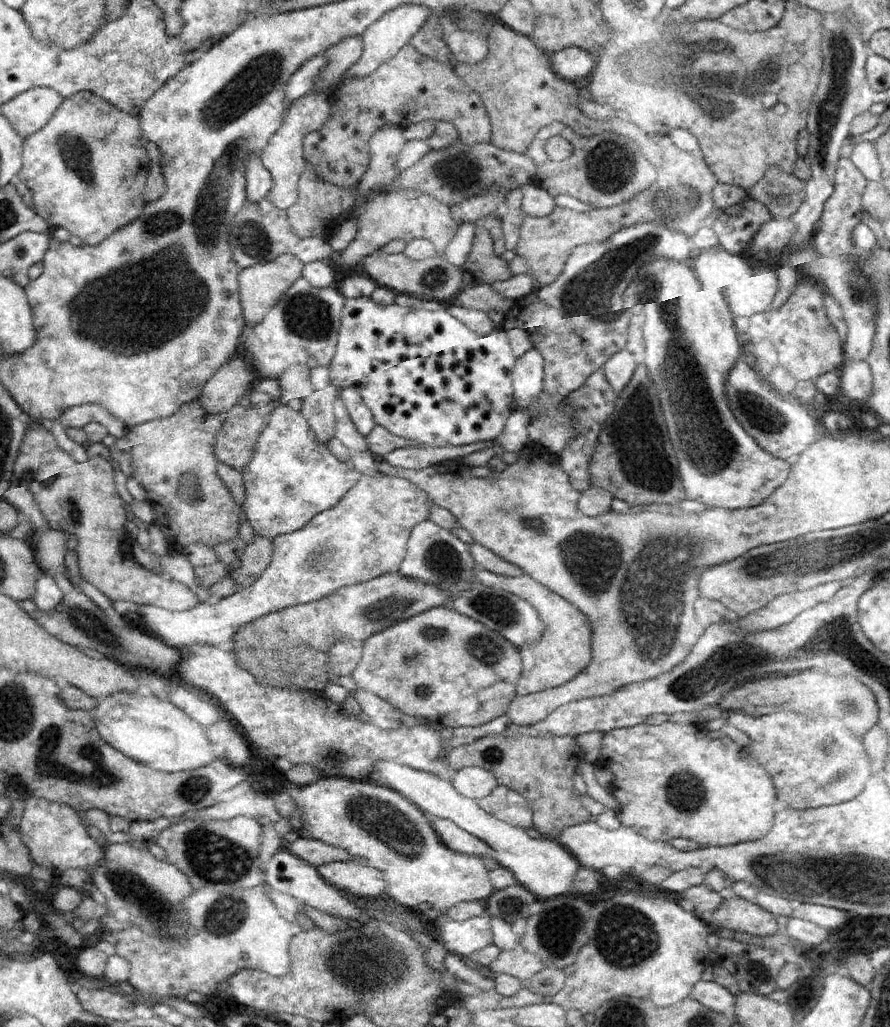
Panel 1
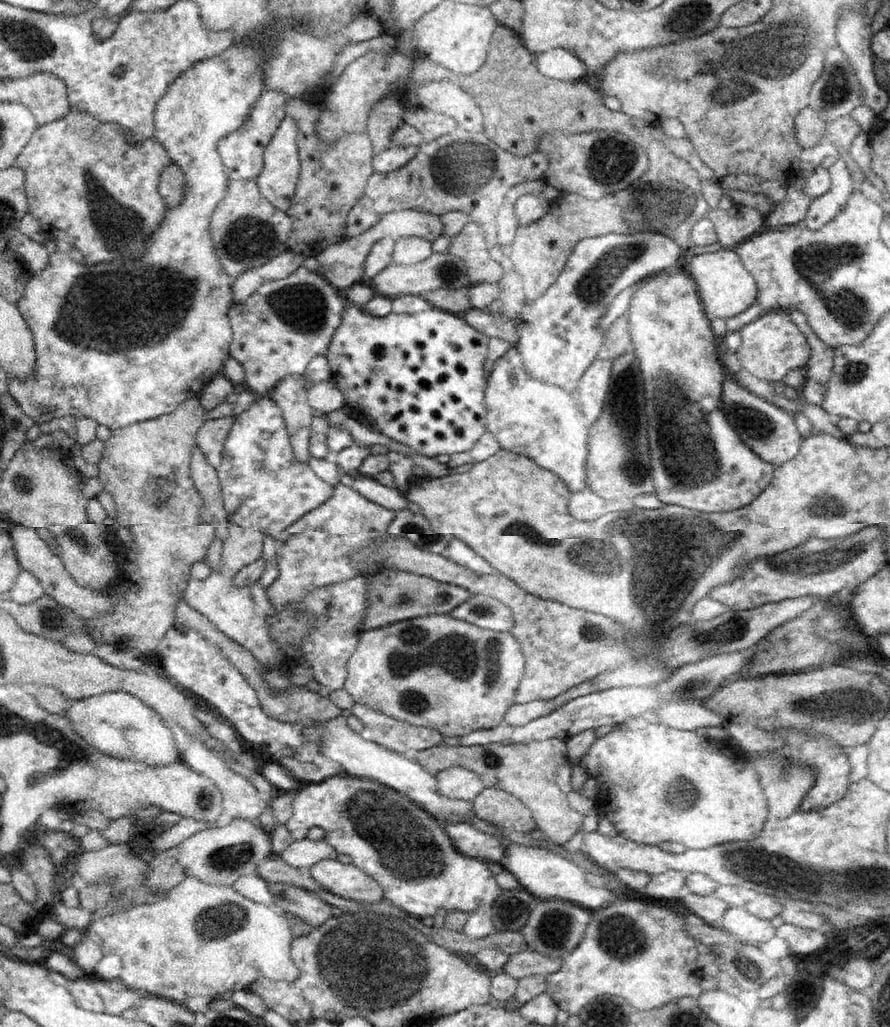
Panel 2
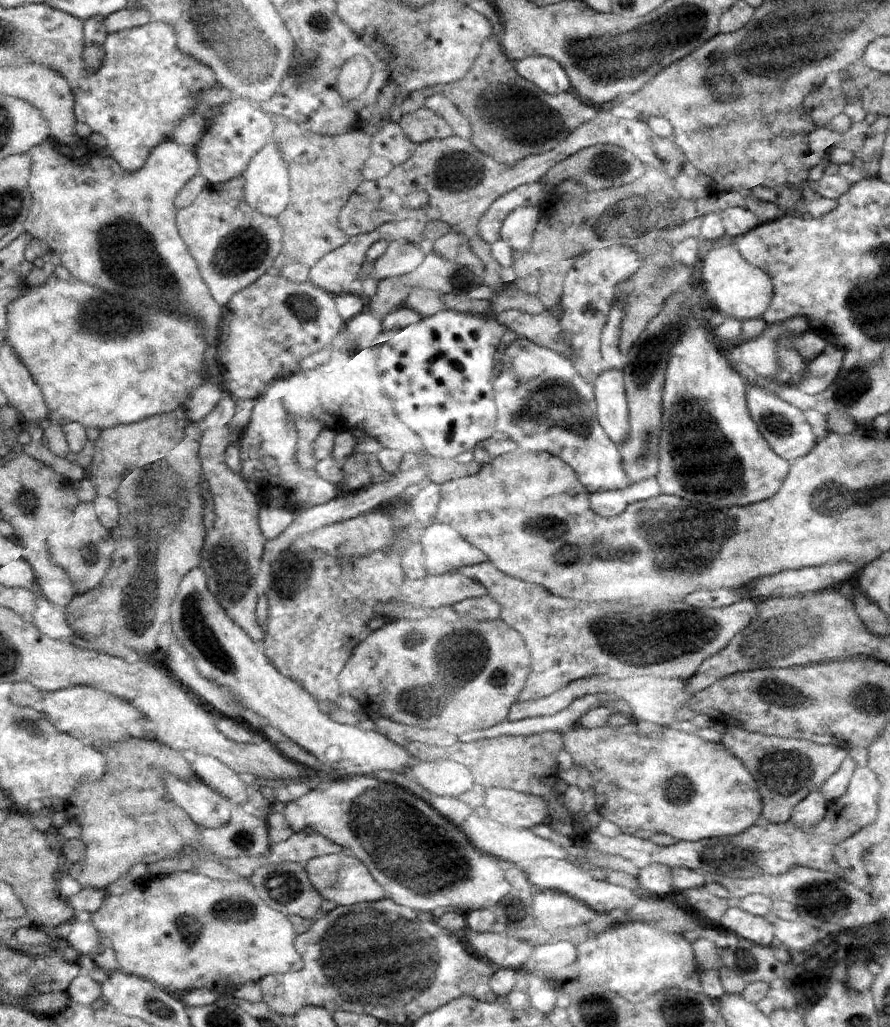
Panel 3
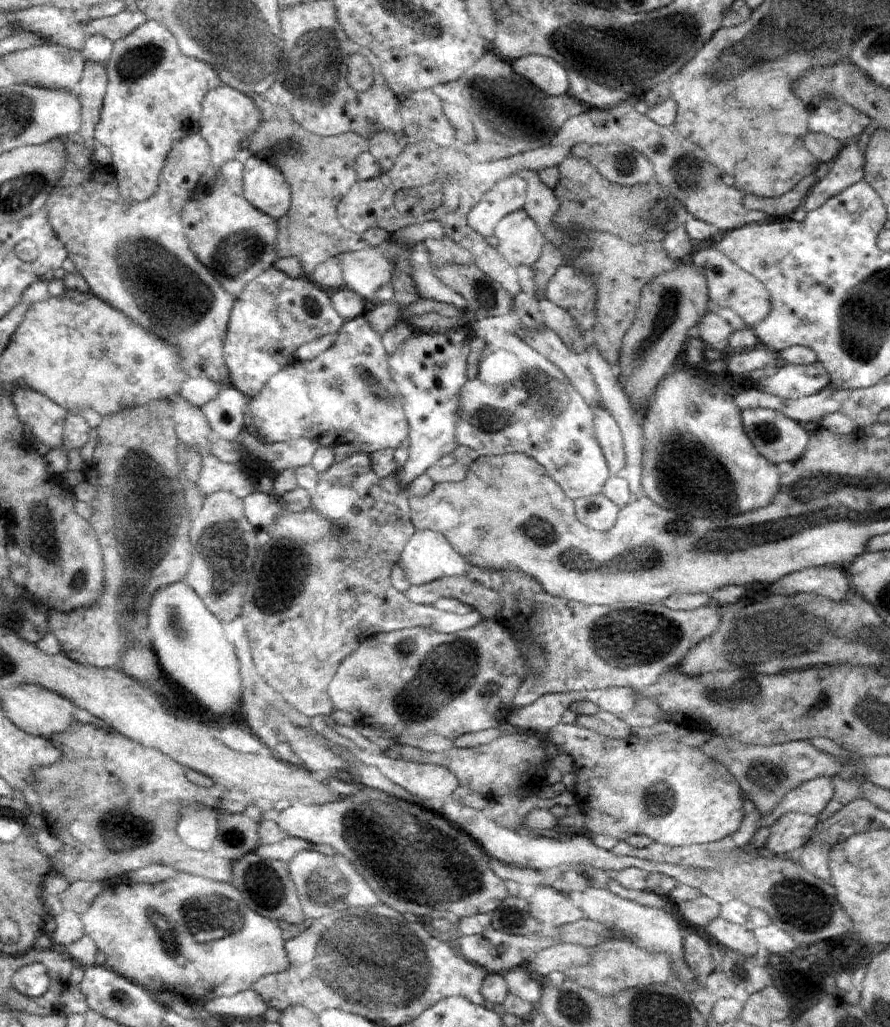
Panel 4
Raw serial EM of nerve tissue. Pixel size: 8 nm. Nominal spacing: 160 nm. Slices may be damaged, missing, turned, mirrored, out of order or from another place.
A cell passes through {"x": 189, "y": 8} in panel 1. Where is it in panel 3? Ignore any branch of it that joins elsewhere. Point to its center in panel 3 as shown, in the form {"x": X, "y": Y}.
{"x": 145, "y": 85}

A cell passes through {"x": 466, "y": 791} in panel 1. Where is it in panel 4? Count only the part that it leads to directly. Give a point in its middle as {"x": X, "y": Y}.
{"x": 430, "y": 781}

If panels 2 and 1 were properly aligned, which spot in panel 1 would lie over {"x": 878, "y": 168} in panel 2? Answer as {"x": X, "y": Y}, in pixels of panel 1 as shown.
{"x": 875, "y": 171}

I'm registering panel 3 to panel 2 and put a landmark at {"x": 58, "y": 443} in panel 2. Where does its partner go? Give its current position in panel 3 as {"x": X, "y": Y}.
{"x": 56, "y": 448}

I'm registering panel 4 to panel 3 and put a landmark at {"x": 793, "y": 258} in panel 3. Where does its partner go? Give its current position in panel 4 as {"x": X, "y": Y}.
{"x": 783, "y": 263}

